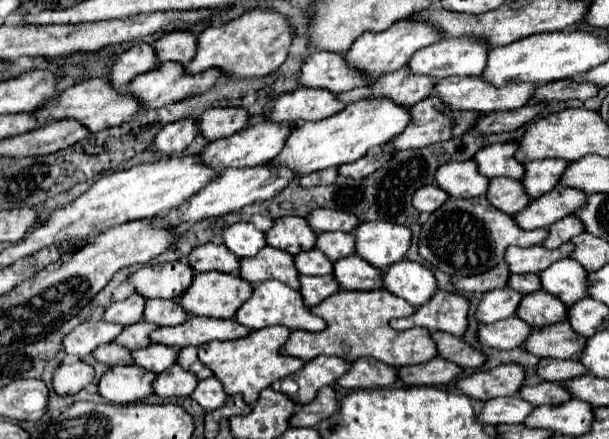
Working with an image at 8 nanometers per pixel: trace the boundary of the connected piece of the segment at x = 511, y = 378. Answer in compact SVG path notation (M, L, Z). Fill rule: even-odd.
M499 365L491 371L481 371L459 381L459 389L471 399L489 401L501 395L515 395L525 381L525 367L521 365Z

